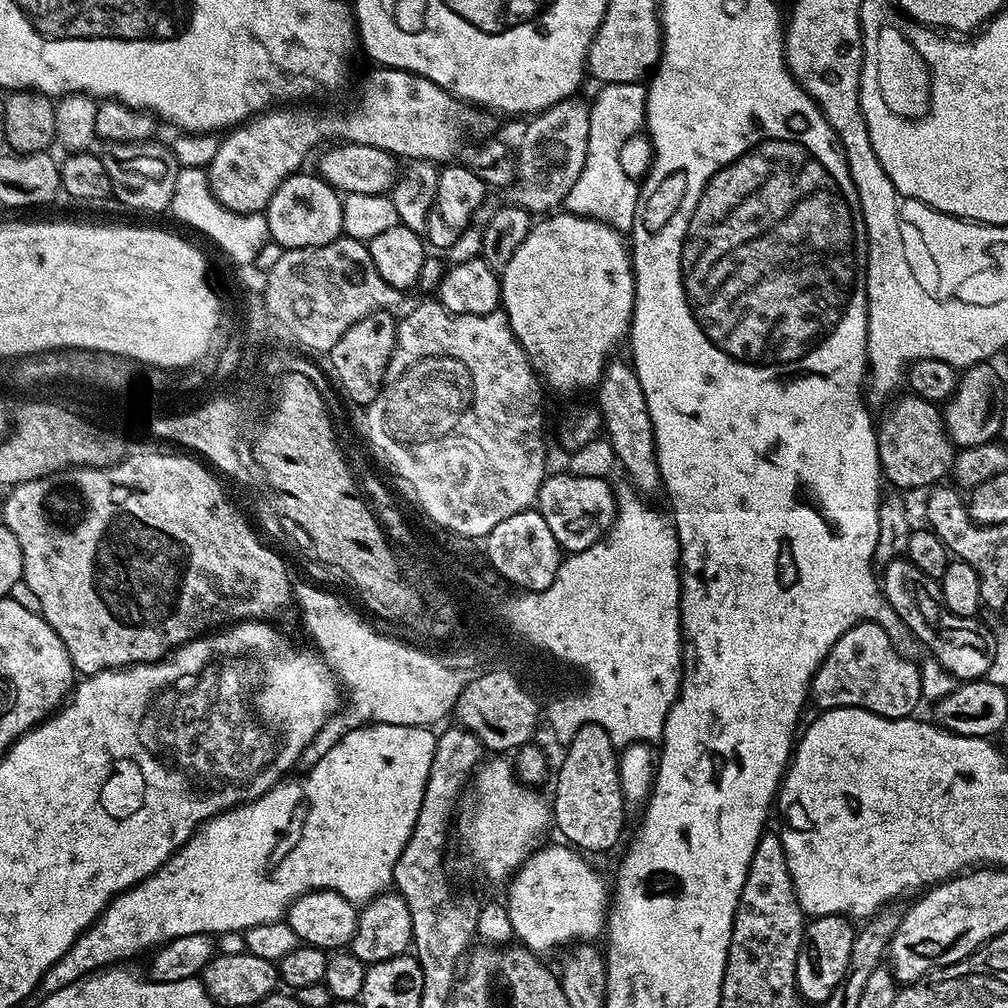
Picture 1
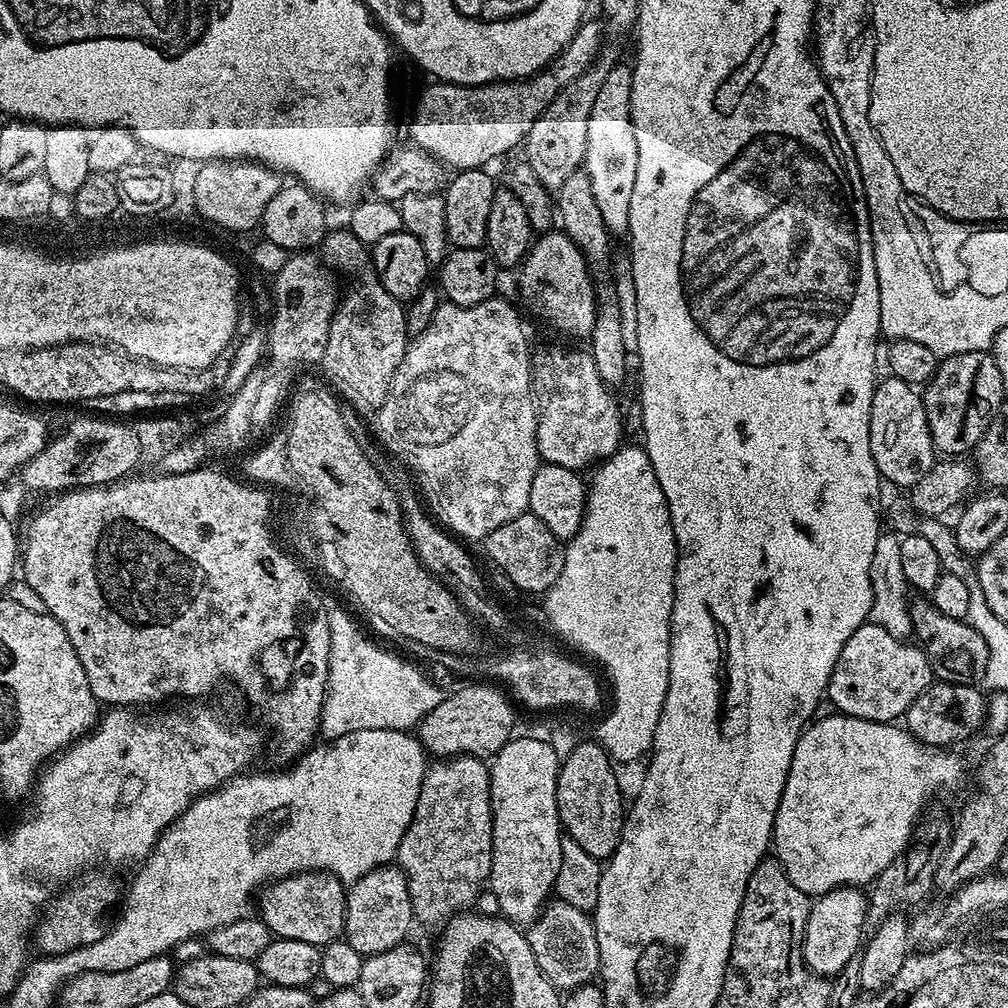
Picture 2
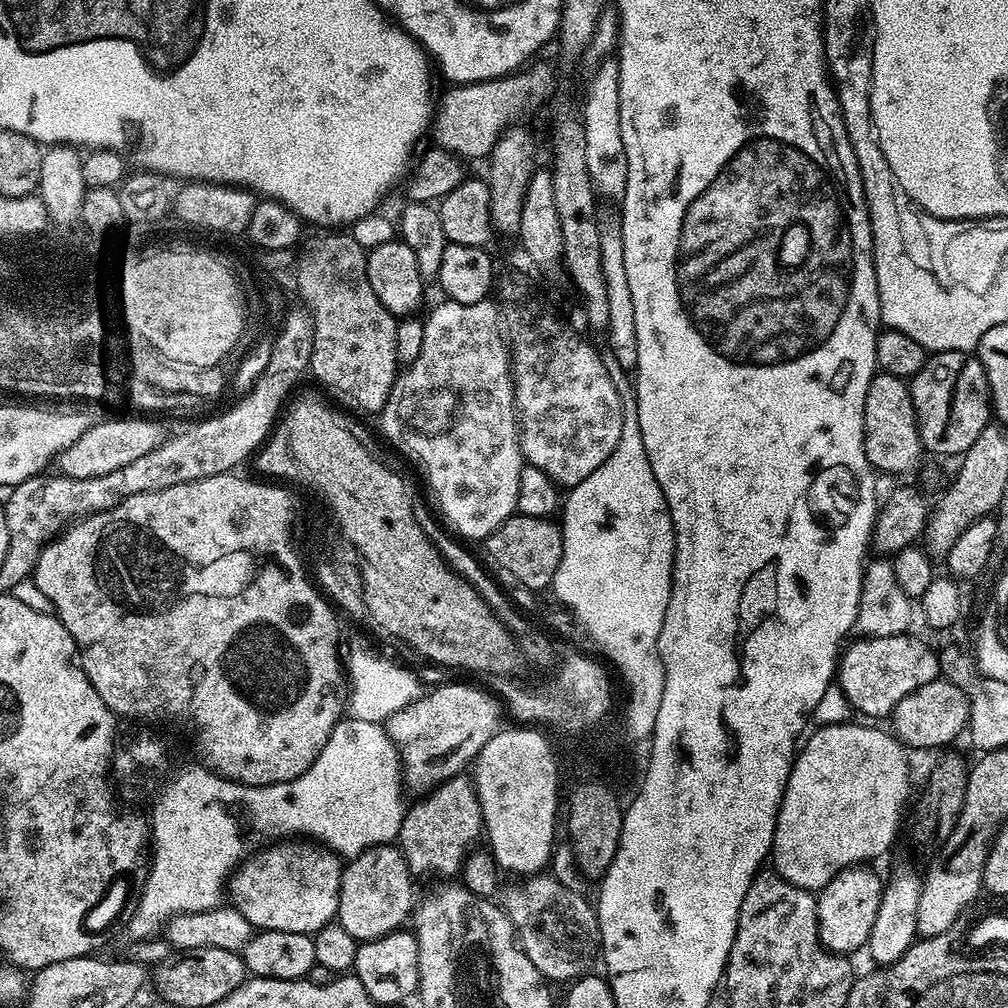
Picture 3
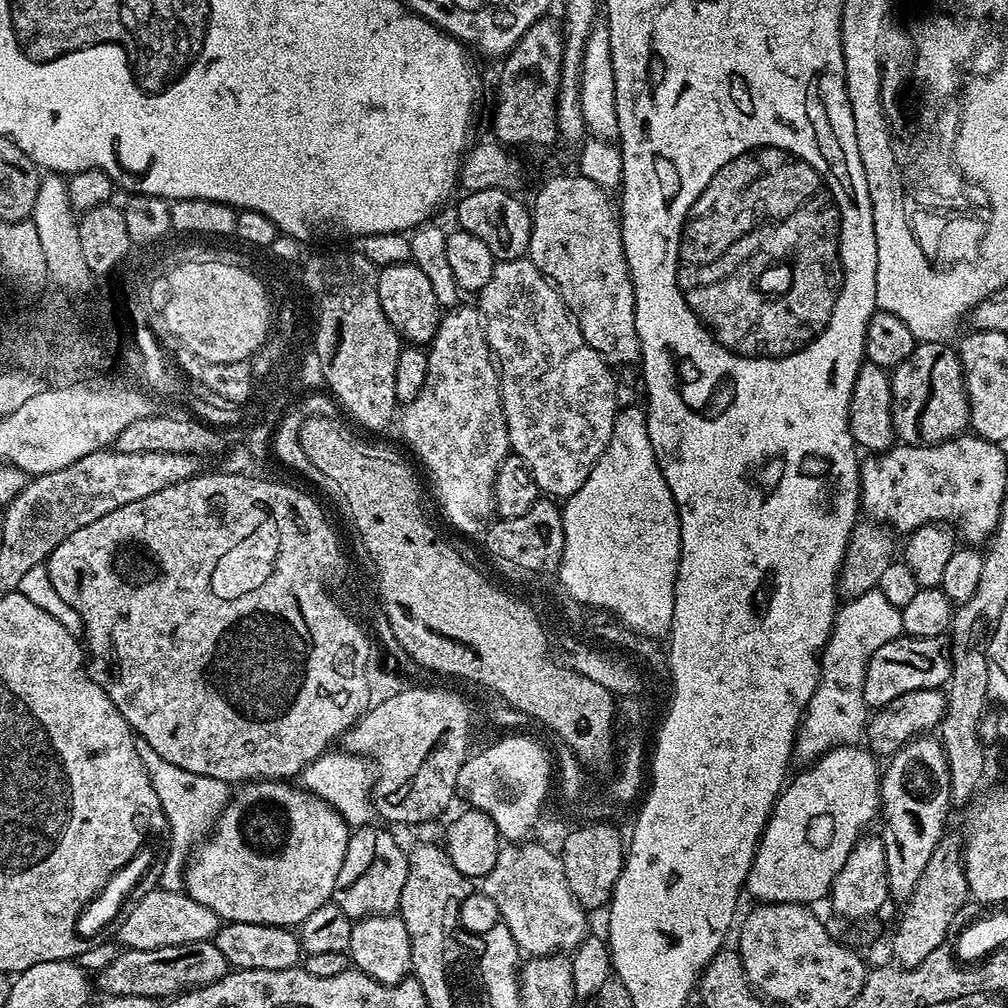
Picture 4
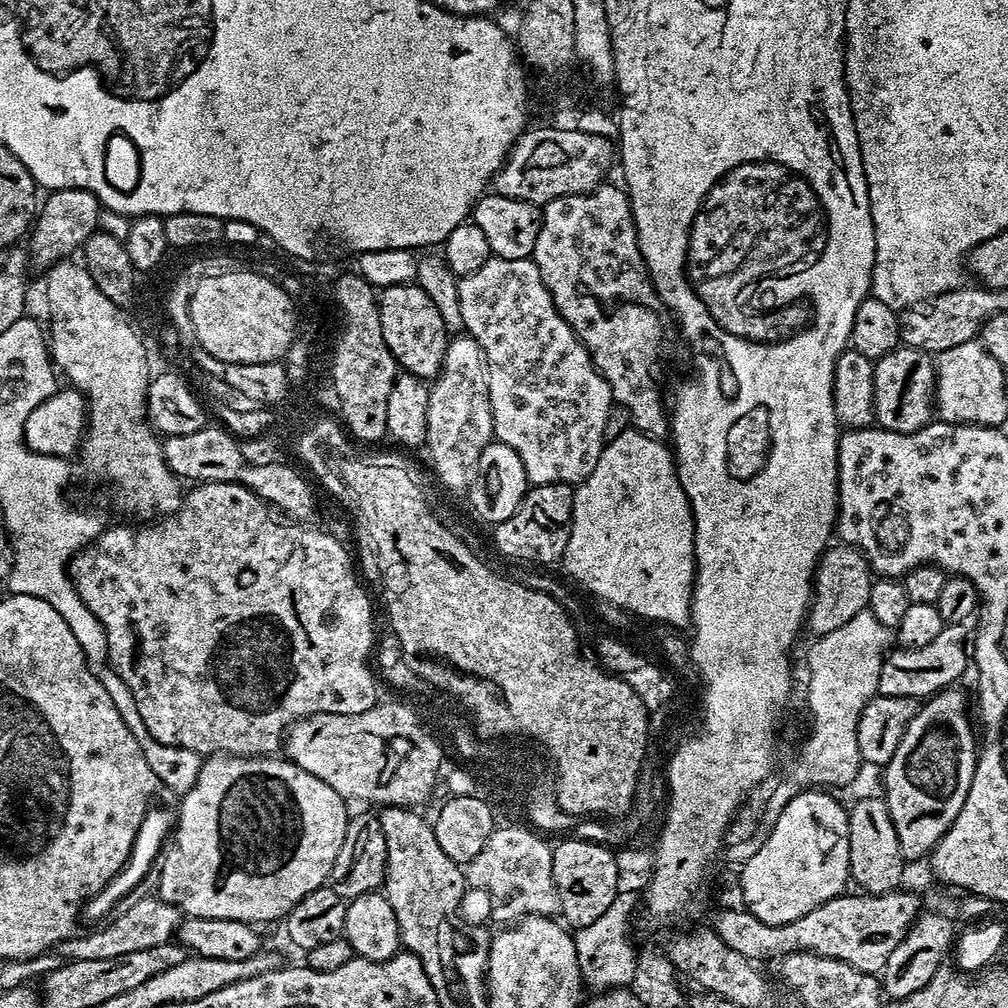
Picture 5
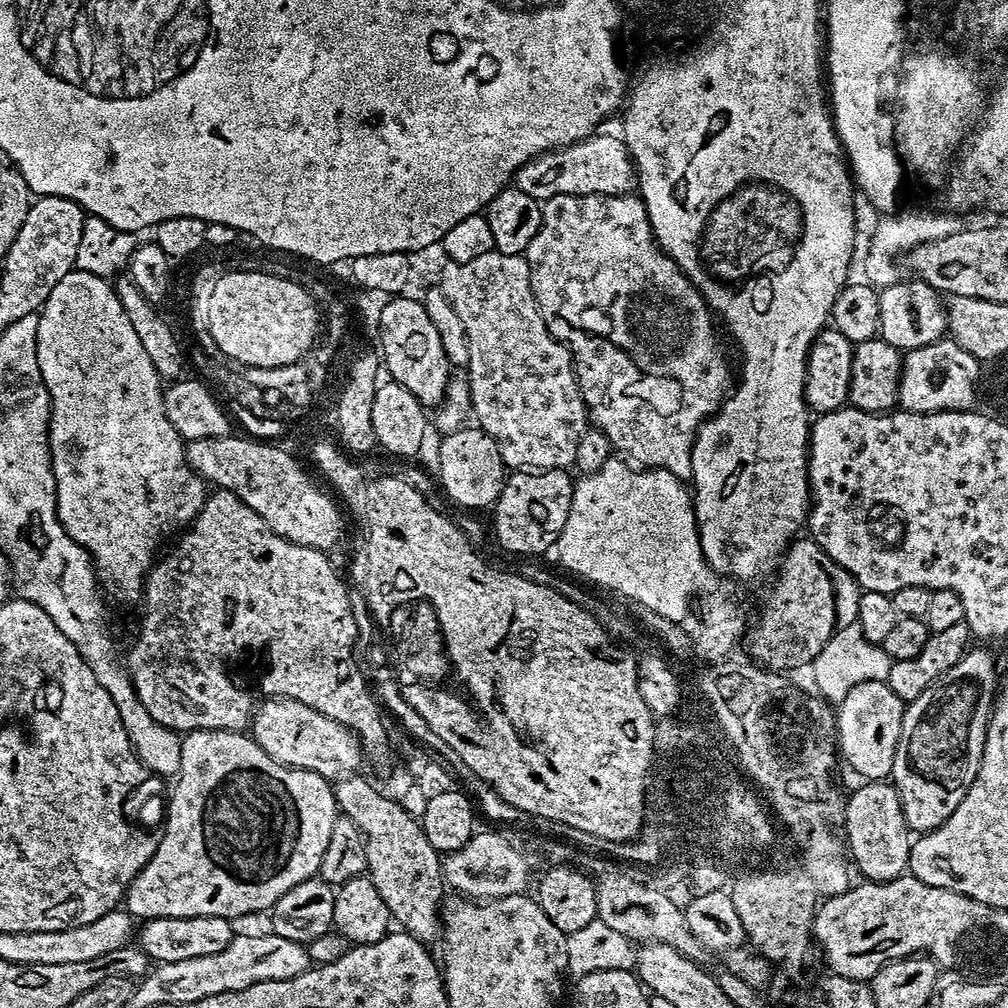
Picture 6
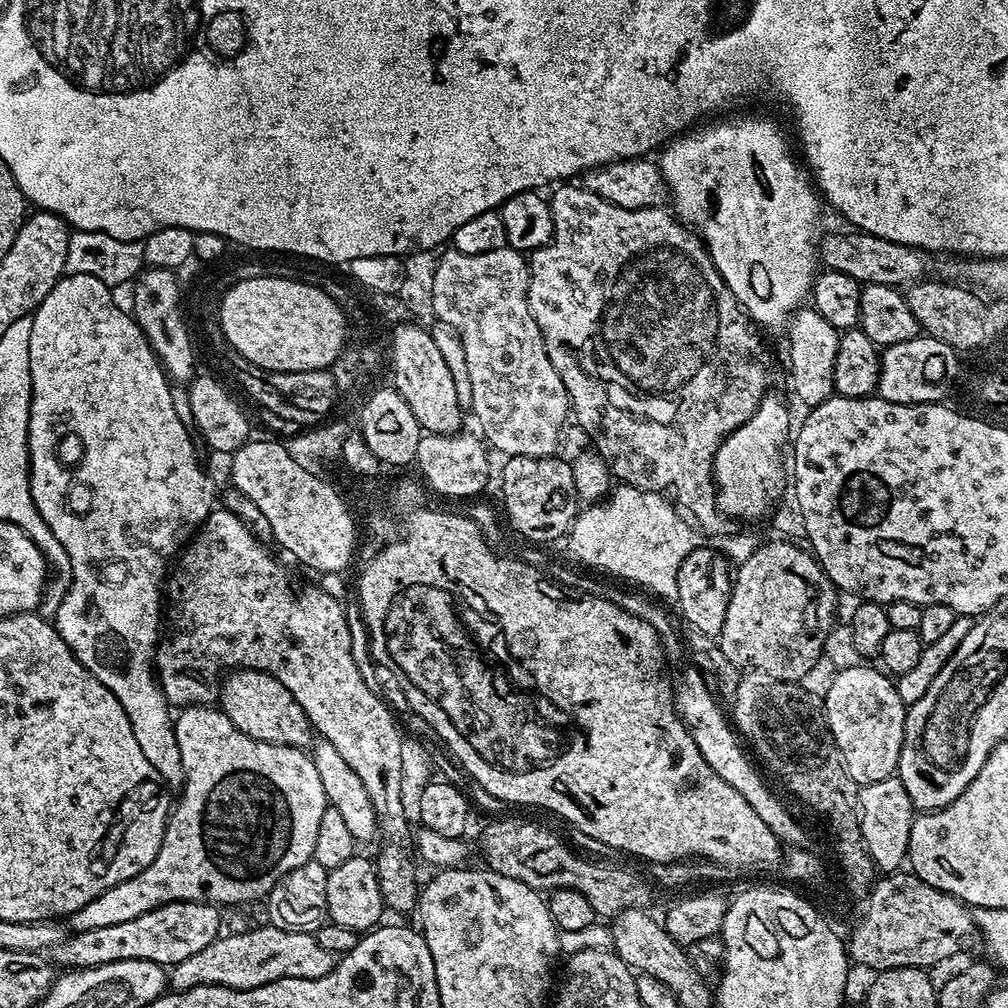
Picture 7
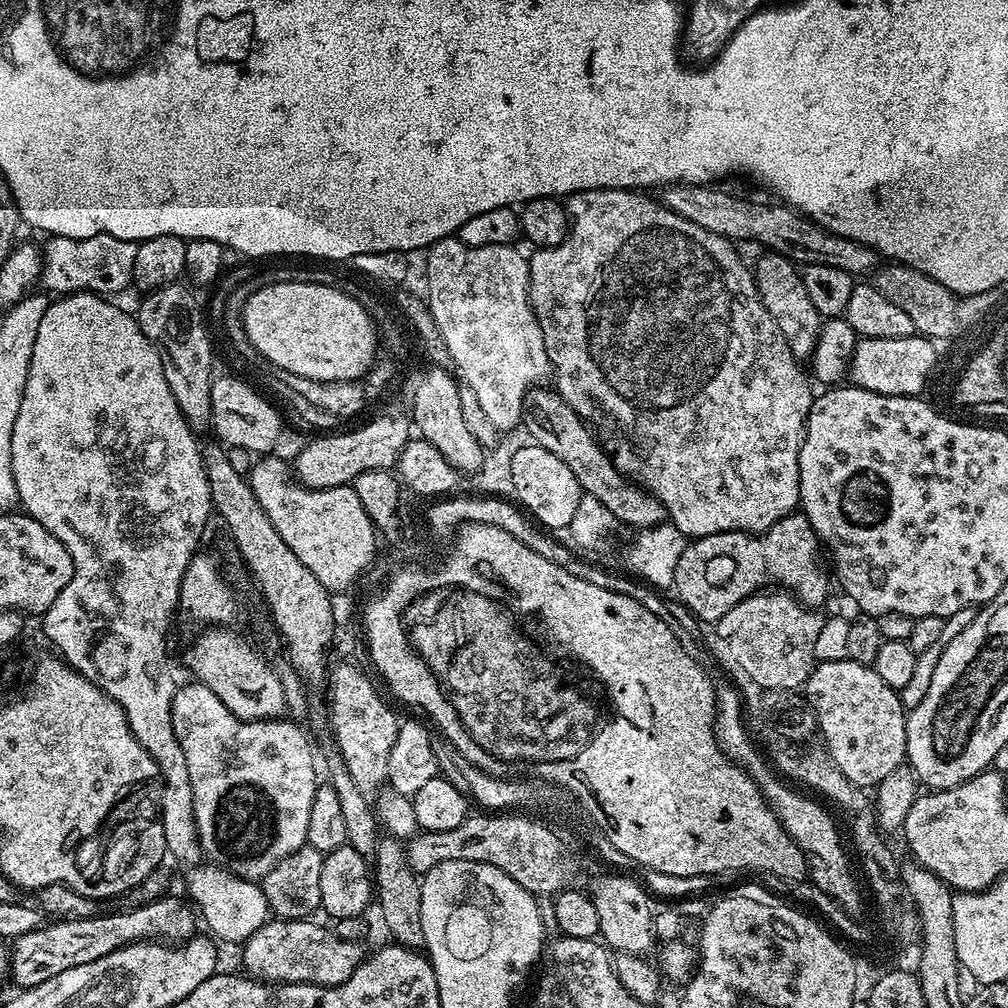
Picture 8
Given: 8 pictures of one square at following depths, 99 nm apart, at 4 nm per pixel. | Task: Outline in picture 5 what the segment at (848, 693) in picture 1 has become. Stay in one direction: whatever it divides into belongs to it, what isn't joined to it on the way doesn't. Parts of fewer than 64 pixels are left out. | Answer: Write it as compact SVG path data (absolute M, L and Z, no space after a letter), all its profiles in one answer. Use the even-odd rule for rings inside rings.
M945 624L944 628L943 633L933 638L927 646L897 647L889 651L878 674L877 693L882 696L927 698L955 685L956 679L970 668L970 632L964 624Z

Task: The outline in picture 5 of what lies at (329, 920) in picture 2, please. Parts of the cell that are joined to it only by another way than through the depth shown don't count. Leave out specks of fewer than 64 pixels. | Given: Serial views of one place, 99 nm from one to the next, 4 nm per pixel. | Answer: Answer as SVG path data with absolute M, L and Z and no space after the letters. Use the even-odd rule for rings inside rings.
M217 754L201 763L194 786L179 797L174 835L158 864L159 899L180 909L185 917L279 921L306 894L329 883L334 858L338 858L342 838L346 838L349 805L322 778L306 774L287 758L276 759Z

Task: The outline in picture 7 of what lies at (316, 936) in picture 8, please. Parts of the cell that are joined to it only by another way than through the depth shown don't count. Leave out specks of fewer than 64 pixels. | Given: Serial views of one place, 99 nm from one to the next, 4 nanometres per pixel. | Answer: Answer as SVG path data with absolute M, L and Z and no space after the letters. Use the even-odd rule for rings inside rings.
M252 928L249 932L221 935L206 950L198 950L186 962L171 965L166 980L171 991L185 992L194 986L217 984L227 988L257 988L282 978L322 978L330 974L337 957L324 950L308 930Z

